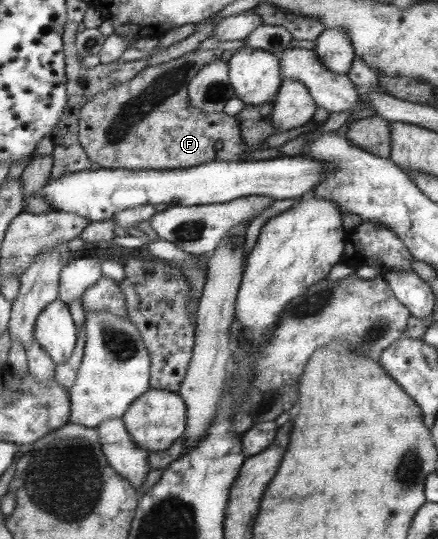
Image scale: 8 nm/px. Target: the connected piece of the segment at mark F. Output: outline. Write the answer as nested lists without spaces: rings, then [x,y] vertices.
[[[212,45],[204,50],[194,50],[176,60],[164,64],[147,66],[131,80],[110,86],[94,94],[82,105],[77,123],[78,144],[82,146],[88,160],[96,162],[100,169],[126,170],[172,170],[190,168],[214,159],[214,144],[230,140],[230,156],[244,150],[237,120],[221,112],[200,112],[188,101],[186,84],[198,70],[210,61],[219,59],[222,51]]]

